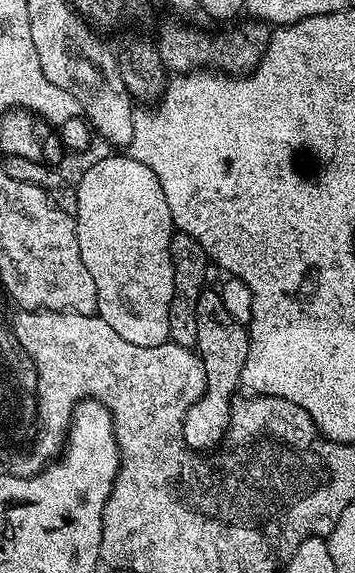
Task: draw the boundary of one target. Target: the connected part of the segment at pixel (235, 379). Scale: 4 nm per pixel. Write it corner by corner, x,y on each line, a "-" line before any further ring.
203,290
200,302
196,302
196,342
194,348
202,364
206,367
206,382
209,387
200,399
186,412
184,418
184,440
189,448
199,454
209,453
217,449
225,441
230,431
232,419
232,395
230,391
239,387
244,370
244,362
248,362
248,346
250,334
247,325
236,322
228,309
224,307
221,291

